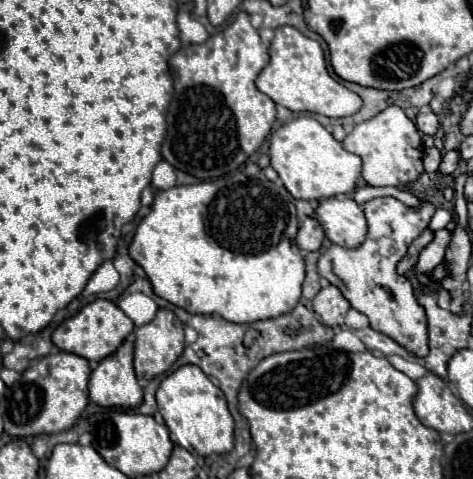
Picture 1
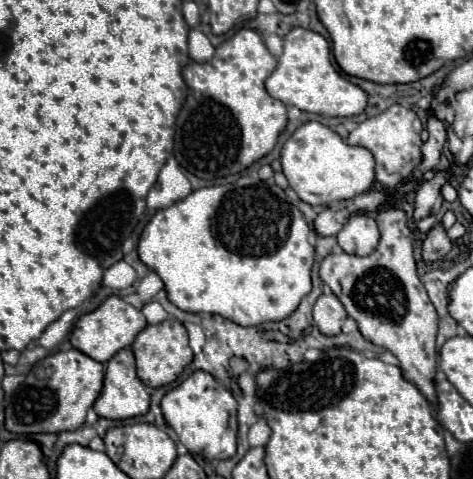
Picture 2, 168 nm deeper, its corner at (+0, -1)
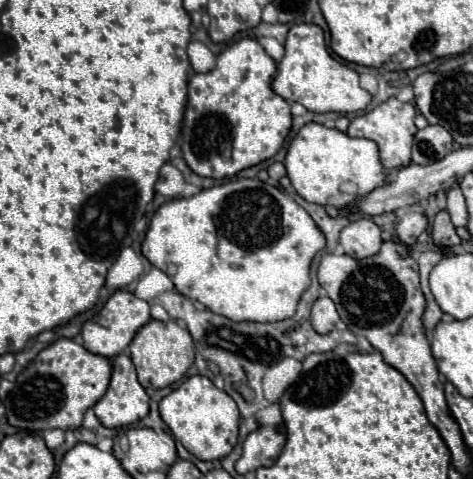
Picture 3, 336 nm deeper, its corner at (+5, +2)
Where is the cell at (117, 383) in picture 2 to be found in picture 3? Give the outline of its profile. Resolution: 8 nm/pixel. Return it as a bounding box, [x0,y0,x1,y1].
[92,355,150,427]

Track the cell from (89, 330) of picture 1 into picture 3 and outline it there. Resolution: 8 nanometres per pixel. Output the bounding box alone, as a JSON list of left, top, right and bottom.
[80,291,150,359]

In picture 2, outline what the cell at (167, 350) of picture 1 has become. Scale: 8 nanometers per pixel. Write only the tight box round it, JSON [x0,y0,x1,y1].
[131,320,193,386]

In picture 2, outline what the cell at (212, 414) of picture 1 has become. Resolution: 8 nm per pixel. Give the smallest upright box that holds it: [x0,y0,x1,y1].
[161,372,237,458]

